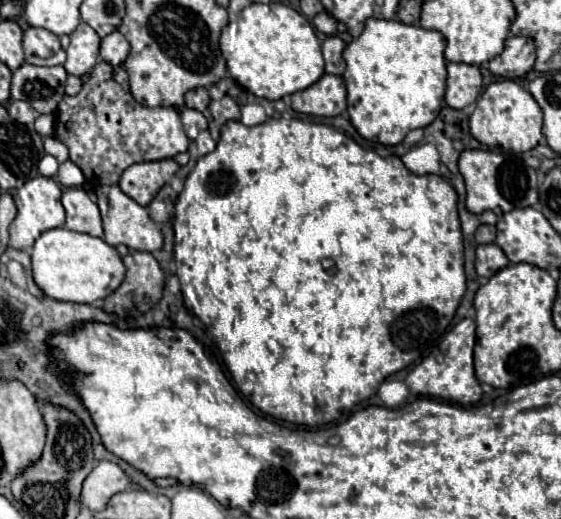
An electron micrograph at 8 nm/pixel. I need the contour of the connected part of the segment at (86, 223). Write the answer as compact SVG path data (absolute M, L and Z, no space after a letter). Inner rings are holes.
M65 188L63 206L67 212L67 228L91 236L103 236L101 214L97 204L87 196L83 188Z

